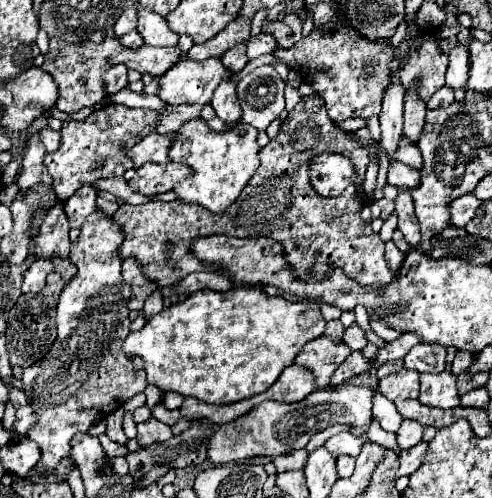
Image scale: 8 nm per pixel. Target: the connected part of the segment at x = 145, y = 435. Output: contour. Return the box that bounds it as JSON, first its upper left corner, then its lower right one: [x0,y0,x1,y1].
[136,417,172,447]

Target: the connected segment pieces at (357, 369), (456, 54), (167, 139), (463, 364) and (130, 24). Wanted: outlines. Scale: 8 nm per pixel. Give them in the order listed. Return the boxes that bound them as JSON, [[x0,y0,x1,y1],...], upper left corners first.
[[330,351,372,389],[446,35,474,89],[128,133,176,169],[450,351,472,375],[114,7,138,37]]

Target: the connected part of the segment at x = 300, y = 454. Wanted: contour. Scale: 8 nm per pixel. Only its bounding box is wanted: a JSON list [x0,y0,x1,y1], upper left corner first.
[272,449,308,475]

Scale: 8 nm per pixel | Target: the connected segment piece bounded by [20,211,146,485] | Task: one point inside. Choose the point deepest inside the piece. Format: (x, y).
(85, 376)

